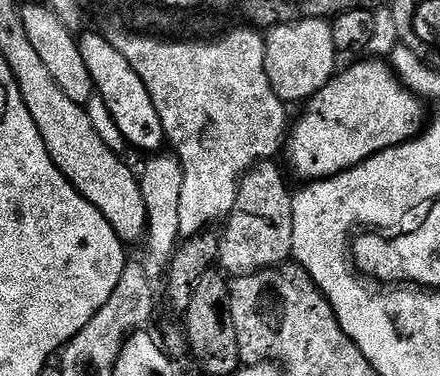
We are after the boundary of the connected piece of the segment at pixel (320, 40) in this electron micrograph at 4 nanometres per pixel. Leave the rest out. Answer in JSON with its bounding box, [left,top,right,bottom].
[265,19,337,104]

